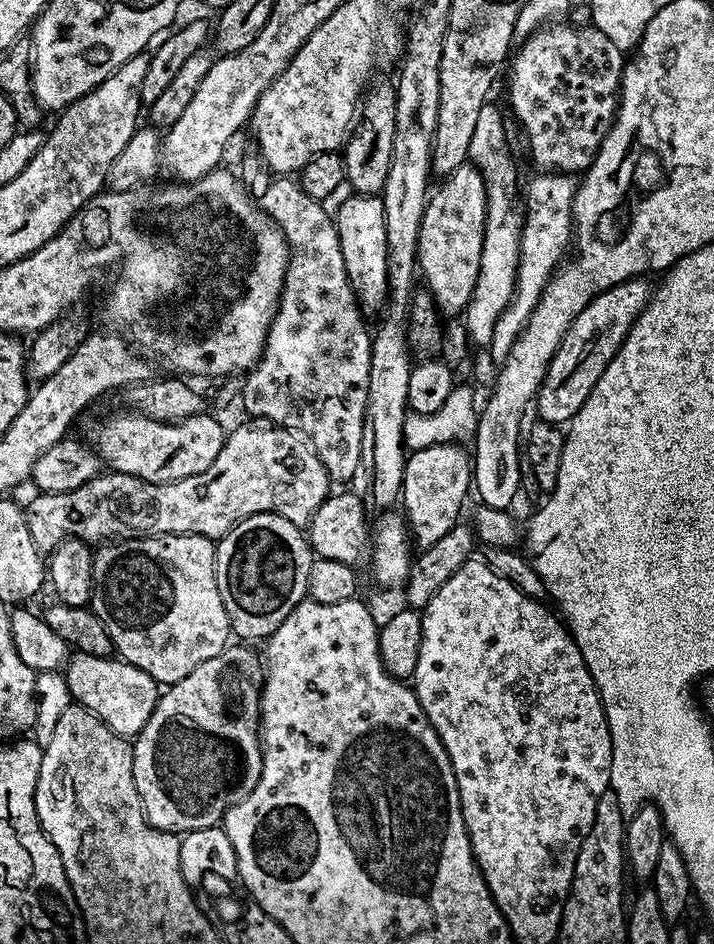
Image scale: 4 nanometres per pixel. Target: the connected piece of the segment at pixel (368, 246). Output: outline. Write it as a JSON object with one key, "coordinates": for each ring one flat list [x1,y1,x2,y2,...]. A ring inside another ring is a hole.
{"coordinates":[[348,194,348,197,340,204,340,209,334,212,336,222,336,233,338,234,338,242,342,246,342,262,346,262,346,274,348,281,352,283,352,291,356,293,356,299,365,309,372,308,375,304,383,305,388,294,388,251,386,250,386,210,384,209,384,201,376,194]]}

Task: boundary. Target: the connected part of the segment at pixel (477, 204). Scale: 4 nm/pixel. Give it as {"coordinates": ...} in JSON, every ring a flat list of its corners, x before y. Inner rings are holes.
{"coordinates":[[468,162,448,173,441,184,444,185,437,192,435,189,429,195,428,202,424,206,424,217,420,223,420,237,416,251,418,268,422,273,422,280,428,283,427,291,434,297,437,305,445,313,447,313,446,311,463,313,467,309,468,303,472,301,472,294,476,290,476,283,480,277,484,219,488,217,488,195,484,185,484,175,479,168]]}

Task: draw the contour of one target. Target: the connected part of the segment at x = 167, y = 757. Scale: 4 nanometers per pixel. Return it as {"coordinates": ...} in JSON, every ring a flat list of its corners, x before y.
{"coordinates":[[235,646,225,648,223,652,218,653,214,658,202,662,202,666,190,670,190,674,186,674,186,678,182,678,176,684,167,685,159,693,156,705,146,722,146,726,142,726,140,733,134,737,134,743,132,744,134,786,138,786,138,798,142,798,142,806,144,807,146,818,158,830,187,834,194,830,217,827,223,821,226,813,228,813,228,809,233,808,238,802,242,802,242,798,246,798,246,794,250,794,250,790,254,790,254,786,260,780,260,771,264,765,258,731,260,706,262,703,262,664,261,661,260,664,256,661,255,654,248,649,251,647,240,647,244,648,235,648]]}

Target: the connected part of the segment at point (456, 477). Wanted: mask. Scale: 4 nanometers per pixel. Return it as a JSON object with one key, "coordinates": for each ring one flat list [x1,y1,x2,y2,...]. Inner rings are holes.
{"coordinates":[[459,443,435,444,429,448,415,449,404,461,404,487,402,509,410,529,411,539,417,549,434,546,452,528,461,523,460,511,464,499,474,484,474,460],[417,544,417,545,416,545]]}

